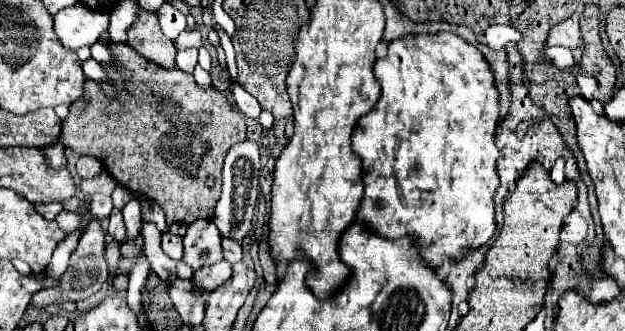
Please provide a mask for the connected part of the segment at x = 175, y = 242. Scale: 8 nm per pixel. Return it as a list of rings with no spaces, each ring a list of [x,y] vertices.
[[[164,232],[164,234],[162,234],[162,250],[164,250],[164,254],[170,256],[174,262],[180,262],[180,260],[182,260],[182,254],[184,254],[182,238],[176,236],[176,234]]]

